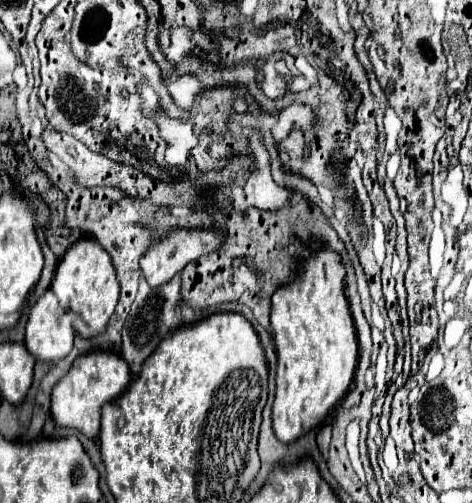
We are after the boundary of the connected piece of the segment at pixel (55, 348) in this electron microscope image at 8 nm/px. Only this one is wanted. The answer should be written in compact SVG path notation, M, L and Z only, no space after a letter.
M45 290L29 312L25 326L25 346L27 350L47 362L65 358L73 348L75 330L63 320L57 296Z

